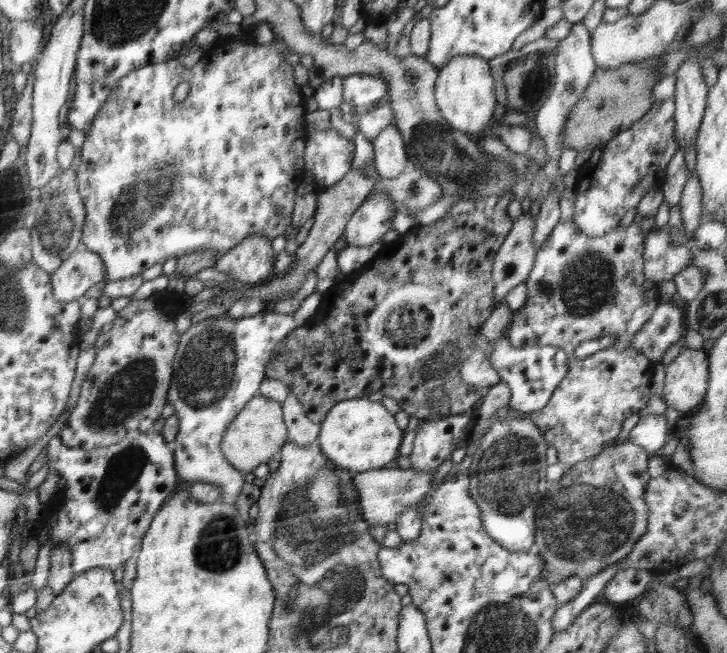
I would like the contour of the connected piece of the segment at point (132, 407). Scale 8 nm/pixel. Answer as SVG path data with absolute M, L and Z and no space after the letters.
M156 295L143 300L131 299L129 304L117 313L116 320L114 320L112 328L107 332L98 334L94 342L94 347L96 347L96 360L94 360L94 364L90 366L88 374L86 374L86 376L84 376L84 380L82 380L77 404L74 405L74 409L70 411L70 416L66 420L64 426L62 426L60 433L58 433L60 440L63 441L68 448L92 451L96 448L104 448L112 446L112 444L118 444L120 440L135 439L137 436L143 435L144 432L148 432L148 430L152 429L154 422L160 418L164 404L166 404L168 400L168 389L171 385L173 360L176 356L176 347L178 347L179 335L180 334L176 330L175 319L161 312L158 301L156 300Z

